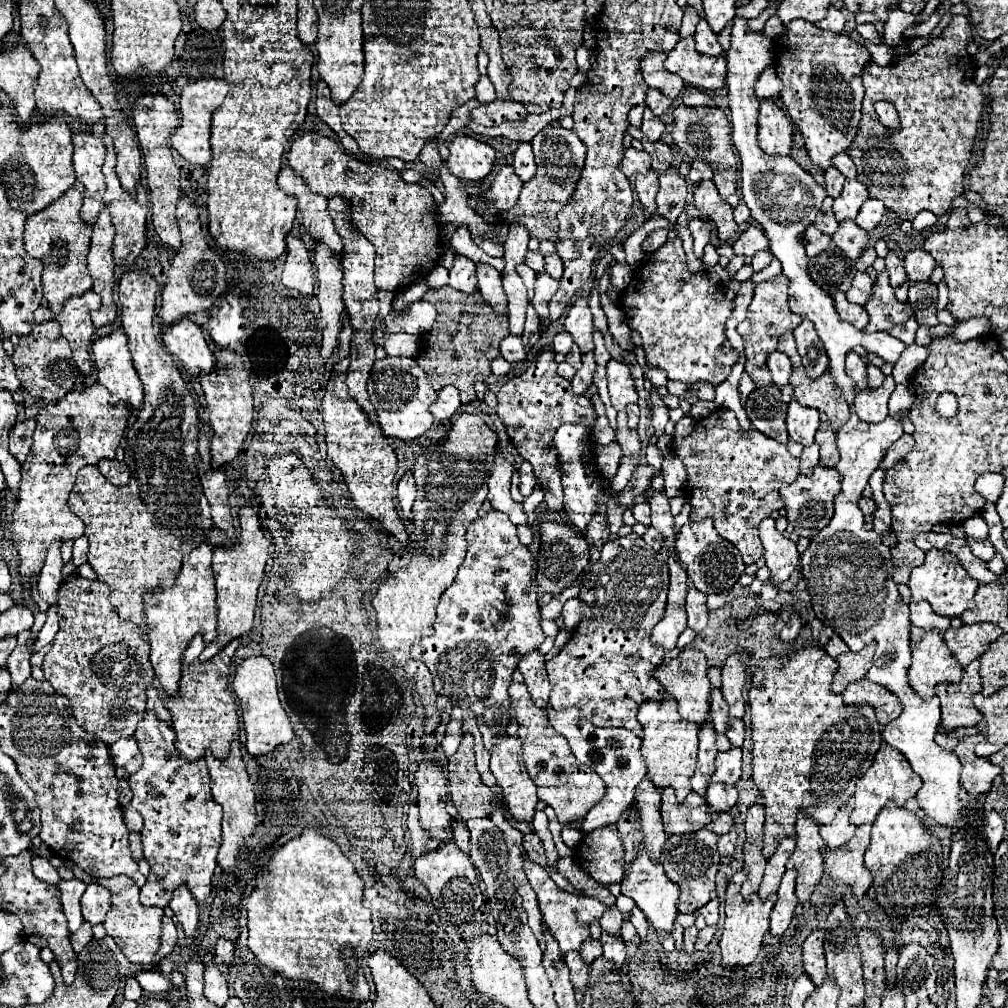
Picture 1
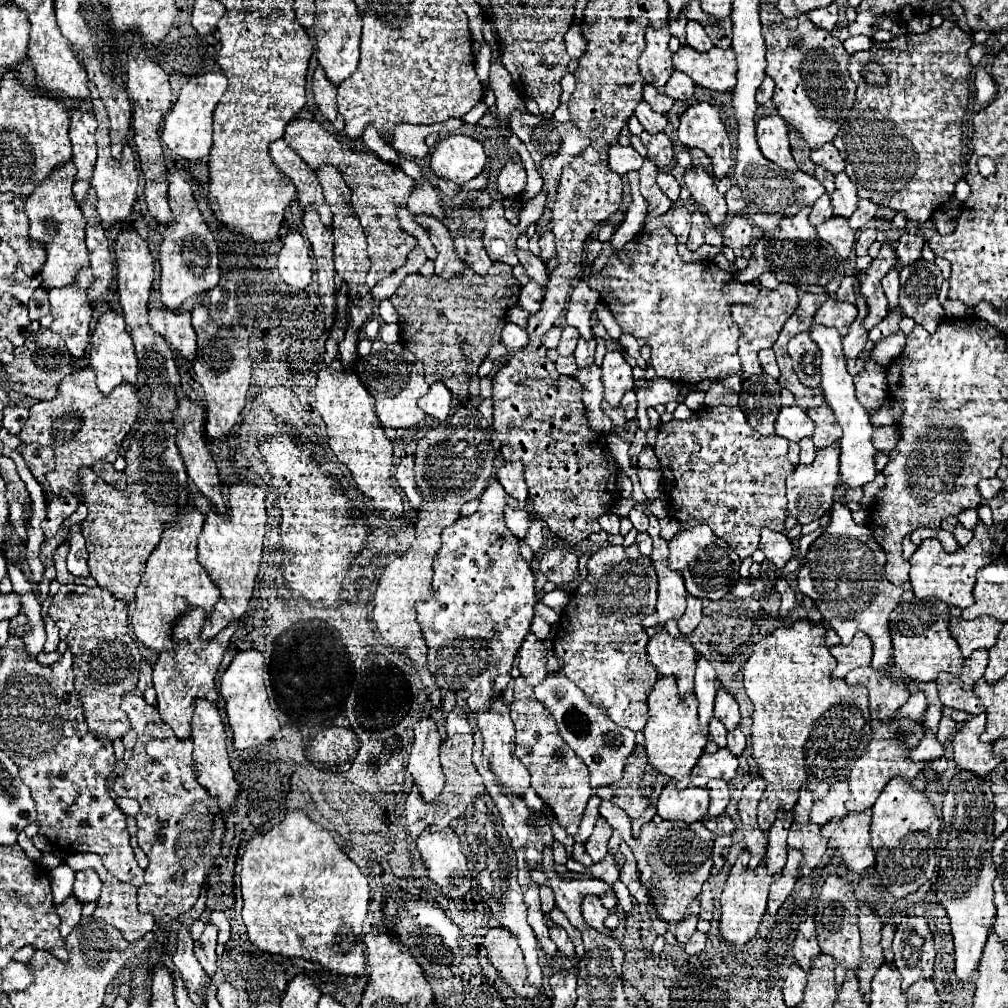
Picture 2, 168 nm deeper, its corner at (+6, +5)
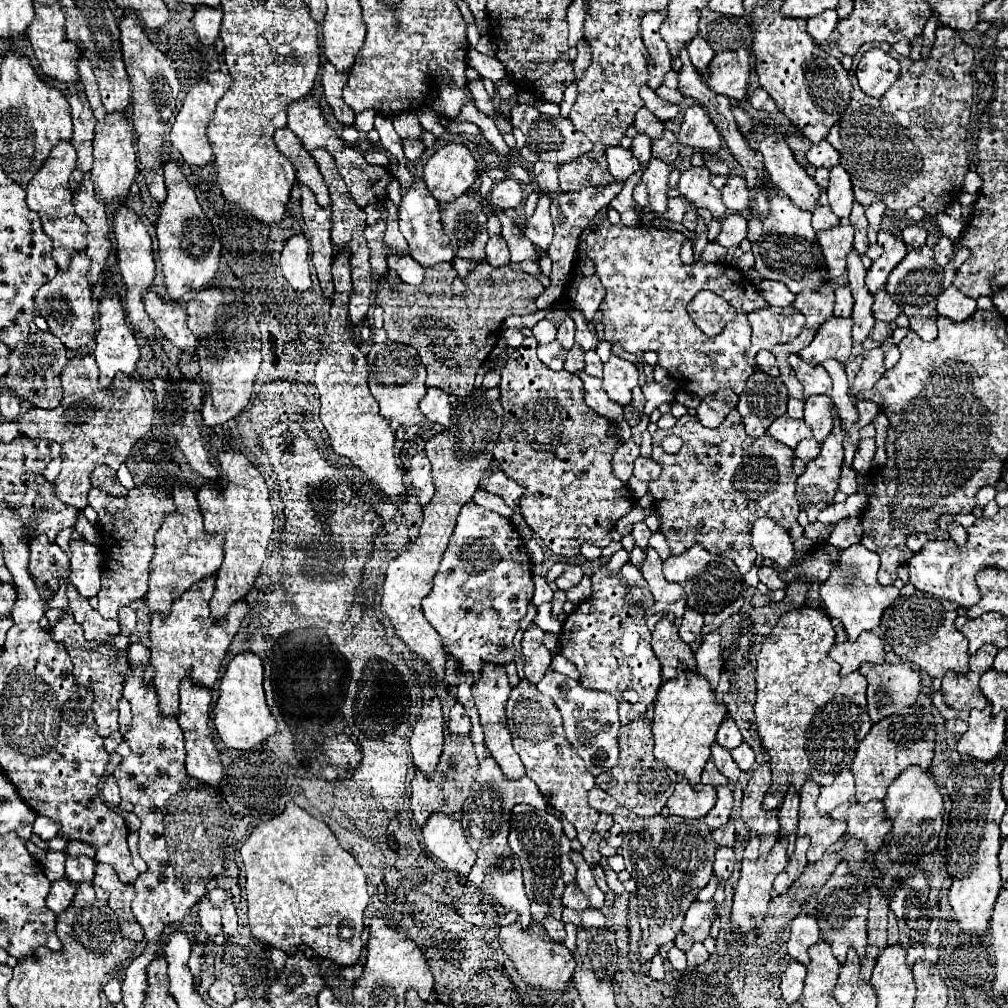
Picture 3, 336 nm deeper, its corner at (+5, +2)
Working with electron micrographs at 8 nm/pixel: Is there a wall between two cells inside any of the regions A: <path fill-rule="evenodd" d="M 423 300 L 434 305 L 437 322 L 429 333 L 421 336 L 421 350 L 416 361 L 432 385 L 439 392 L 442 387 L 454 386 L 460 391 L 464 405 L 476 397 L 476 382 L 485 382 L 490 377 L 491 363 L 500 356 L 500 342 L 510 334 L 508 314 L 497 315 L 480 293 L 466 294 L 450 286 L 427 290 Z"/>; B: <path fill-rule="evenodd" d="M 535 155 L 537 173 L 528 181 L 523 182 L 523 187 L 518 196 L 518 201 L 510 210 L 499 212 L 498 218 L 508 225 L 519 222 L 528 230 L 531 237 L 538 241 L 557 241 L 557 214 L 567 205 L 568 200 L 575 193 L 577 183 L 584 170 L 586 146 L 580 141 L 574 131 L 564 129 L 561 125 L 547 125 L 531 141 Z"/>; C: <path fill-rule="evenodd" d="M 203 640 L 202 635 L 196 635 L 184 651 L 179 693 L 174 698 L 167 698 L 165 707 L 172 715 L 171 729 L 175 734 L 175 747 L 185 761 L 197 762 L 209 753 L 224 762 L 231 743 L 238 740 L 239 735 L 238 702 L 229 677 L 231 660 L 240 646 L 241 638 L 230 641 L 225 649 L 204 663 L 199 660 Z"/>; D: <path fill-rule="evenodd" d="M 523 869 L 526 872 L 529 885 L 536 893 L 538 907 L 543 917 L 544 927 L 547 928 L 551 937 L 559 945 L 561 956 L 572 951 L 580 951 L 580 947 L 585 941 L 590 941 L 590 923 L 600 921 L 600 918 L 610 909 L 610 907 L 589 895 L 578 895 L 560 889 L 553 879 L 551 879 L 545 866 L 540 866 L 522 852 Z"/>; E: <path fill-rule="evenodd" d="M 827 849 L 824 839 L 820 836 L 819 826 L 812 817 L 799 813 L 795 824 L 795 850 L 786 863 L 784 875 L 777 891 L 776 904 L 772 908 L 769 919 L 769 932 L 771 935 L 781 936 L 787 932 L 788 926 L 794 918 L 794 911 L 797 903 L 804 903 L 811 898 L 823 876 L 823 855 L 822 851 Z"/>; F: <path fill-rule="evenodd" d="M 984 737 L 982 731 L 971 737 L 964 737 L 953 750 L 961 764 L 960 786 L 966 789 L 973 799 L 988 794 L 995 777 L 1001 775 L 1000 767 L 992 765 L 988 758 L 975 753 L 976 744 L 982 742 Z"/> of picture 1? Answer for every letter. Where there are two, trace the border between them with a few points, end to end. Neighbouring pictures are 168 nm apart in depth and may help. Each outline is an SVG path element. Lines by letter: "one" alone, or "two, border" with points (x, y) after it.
A: one
B: one
C: one
D: one
E: two, border (787, 870), (793, 869), (796, 872), (794, 894), (798, 902)
F: one

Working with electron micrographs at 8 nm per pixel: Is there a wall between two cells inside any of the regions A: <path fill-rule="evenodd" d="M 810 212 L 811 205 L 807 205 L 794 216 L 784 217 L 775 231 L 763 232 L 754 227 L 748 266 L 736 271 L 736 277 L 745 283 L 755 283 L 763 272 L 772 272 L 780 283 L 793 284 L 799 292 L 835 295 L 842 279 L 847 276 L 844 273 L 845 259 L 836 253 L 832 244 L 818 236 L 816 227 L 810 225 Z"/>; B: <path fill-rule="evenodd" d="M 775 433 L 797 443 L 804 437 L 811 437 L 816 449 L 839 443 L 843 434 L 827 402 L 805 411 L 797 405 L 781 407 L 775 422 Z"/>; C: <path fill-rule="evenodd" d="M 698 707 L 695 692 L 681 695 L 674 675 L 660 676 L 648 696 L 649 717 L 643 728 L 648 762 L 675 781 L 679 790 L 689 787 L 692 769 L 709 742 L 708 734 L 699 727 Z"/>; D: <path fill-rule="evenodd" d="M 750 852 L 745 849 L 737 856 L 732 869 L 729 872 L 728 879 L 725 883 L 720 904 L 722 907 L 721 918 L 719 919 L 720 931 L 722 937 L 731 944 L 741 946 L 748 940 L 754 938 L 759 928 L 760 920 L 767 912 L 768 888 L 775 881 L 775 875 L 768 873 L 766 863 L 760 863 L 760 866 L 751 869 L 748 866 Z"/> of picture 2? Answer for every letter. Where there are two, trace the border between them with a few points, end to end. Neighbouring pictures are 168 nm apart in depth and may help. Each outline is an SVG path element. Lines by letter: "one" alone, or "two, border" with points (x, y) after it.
A: one
B: two, border (805, 410), (805, 413), (814, 424), (811, 436)
C: one
D: one

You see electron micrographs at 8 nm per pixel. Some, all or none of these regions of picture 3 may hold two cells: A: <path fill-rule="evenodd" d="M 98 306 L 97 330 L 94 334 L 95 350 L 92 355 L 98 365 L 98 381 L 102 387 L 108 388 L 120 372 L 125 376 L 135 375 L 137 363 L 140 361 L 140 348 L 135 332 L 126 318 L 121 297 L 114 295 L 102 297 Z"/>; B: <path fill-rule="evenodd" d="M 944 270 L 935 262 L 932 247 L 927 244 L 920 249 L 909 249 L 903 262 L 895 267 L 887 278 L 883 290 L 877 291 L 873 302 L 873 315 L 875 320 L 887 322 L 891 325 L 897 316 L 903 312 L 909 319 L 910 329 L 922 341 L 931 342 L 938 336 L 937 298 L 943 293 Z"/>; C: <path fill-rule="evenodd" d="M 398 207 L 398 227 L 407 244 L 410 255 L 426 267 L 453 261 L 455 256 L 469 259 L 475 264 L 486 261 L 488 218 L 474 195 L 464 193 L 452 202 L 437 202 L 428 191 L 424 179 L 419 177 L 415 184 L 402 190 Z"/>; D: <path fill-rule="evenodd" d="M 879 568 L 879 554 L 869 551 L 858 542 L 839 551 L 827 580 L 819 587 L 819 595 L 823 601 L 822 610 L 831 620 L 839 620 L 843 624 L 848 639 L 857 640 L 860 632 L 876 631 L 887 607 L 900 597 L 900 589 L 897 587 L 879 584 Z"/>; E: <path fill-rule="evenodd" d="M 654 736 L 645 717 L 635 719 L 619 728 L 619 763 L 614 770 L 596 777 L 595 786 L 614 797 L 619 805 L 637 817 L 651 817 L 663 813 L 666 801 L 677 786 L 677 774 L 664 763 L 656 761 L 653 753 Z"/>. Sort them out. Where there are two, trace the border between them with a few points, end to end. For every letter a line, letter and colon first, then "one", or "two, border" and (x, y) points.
A: one
B: two, border (885, 288), (894, 300), (902, 311)
C: two, border (438, 202), (437, 206), (442, 229), (449, 239), (452, 251), (456, 255)
D: one
E: one

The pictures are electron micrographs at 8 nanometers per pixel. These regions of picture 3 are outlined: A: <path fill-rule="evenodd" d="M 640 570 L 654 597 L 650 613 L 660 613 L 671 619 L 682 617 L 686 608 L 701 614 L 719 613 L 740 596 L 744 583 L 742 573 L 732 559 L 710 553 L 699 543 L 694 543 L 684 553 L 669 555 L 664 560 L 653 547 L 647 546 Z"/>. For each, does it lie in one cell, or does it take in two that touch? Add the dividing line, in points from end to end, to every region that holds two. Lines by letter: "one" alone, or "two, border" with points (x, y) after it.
A: two, border (662, 560), (662, 573), (669, 580), (682, 586), (688, 607)

